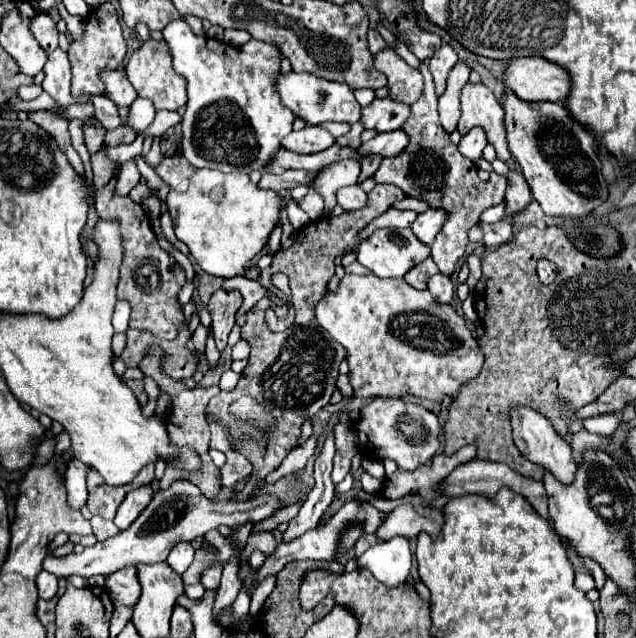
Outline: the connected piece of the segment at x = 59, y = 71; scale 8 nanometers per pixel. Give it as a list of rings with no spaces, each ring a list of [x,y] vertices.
[[[59,47],[49,53],[47,63],[45,63],[45,81],[43,81],[43,89],[55,99],[55,103],[59,105],[57,109],[47,109],[57,117],[65,117],[65,107],[75,103],[73,95],[71,95],[71,71],[69,71],[69,59],[67,53],[61,51]]]

